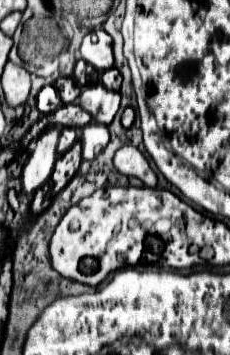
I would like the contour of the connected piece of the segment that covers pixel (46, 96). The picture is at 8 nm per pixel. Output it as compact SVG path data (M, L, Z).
M51 85L43 87L43 89L39 91L39 97L37 97L37 107L39 107L39 111L41 111L43 115L53 113L53 109L61 107L61 99L59 99L59 95L57 95L57 89L51 87Z

